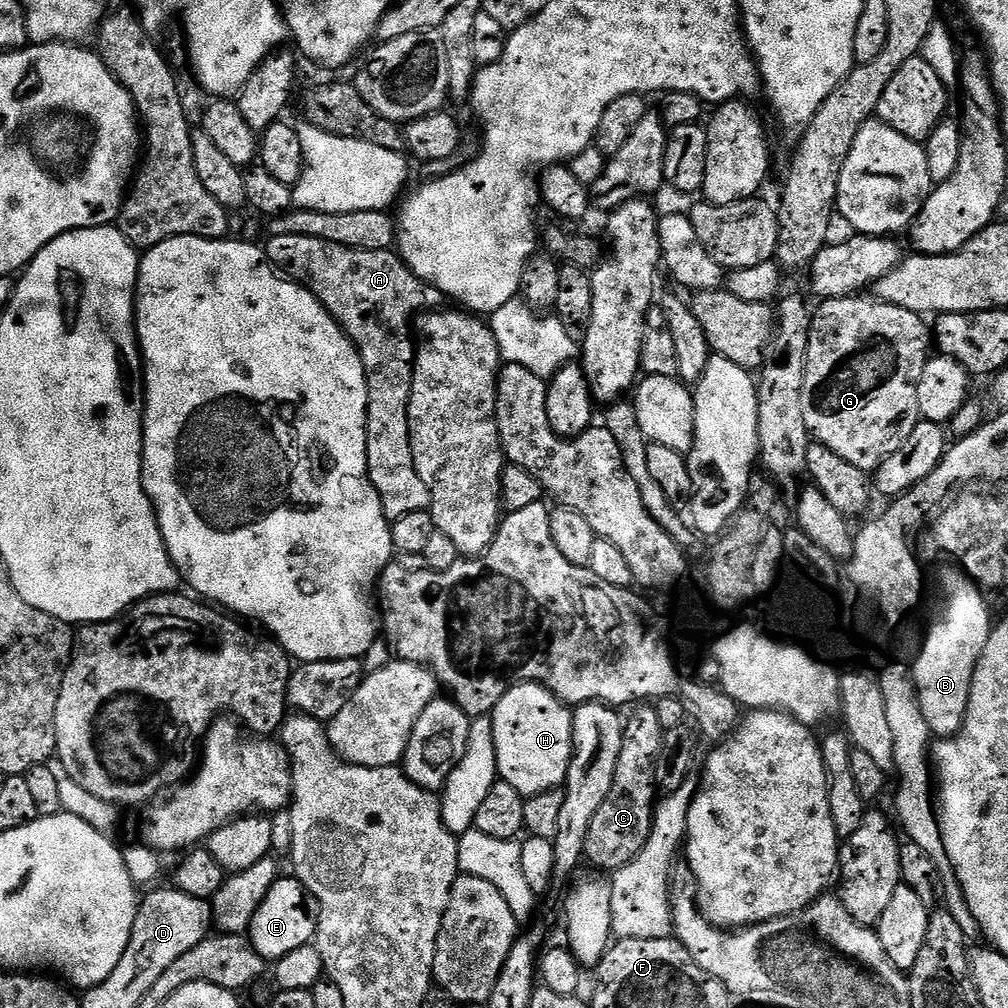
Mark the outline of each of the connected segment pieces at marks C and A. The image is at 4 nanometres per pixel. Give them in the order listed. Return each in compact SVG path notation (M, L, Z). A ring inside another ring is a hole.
M642 704L634 711L636 712L629 720L627 717L624 724L622 750L619 751L610 794L607 795L606 801L598 808L594 818L591 819L584 842L585 859L588 862L591 861L596 867L606 870L604 872L616 871L631 862L641 852L642 846L649 840L649 834L652 832L652 817L655 815L657 799L656 788L658 792L658 781L656 778L657 758L660 756L664 745L665 731L661 726L655 707Z
M302 234L273 236L267 242L269 264L287 279L295 280L297 284L313 292L318 302L322 302L326 311L345 330L404 328L408 319L410 324L428 300L424 293L424 281L409 270L395 251L354 250L326 242L322 238L306 238Z

